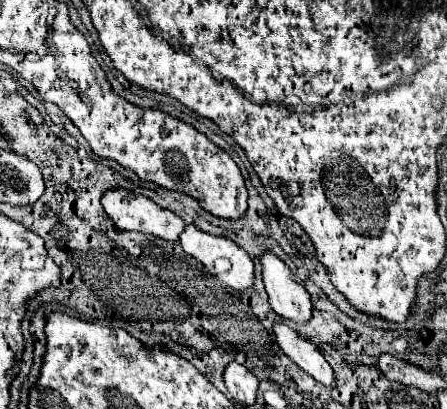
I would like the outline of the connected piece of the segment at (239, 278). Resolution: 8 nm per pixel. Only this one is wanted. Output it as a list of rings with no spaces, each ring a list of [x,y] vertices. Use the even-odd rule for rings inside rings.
[[[190,225],[180,235],[180,245],[190,257],[200,261],[206,267],[206,271],[210,275],[218,277],[226,287],[232,287],[236,291],[244,291],[244,289],[250,289],[254,285],[254,263],[248,257],[248,253],[244,249],[240,249],[234,241],[228,241],[226,237],[208,235],[208,233]]]

